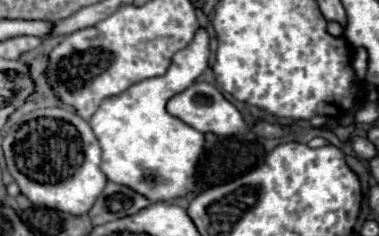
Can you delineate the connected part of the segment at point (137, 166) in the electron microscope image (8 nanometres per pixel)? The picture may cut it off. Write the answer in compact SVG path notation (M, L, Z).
M200 29L192 43L172 57L172 63L162 77L144 79L122 95L102 101L88 123L102 147L100 169L108 181L122 183L140 195L146 195L150 201L170 201L194 191L194 169L202 153L204 135L170 115L166 103L208 69L208 55L208 33Z

